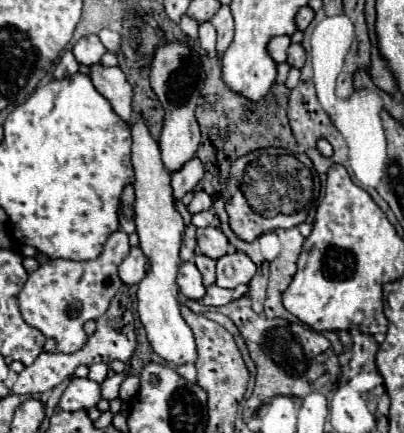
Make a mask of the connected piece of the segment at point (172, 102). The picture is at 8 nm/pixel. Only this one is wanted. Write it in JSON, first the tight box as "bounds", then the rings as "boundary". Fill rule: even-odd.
{"bounds":[151,42,205,172],"boundary":[[[165,42],[157,48],[153,62],[151,62],[151,88],[157,94],[163,110],[165,110],[165,120],[163,120],[163,128],[161,128],[161,136],[159,136],[159,150],[161,150],[161,160],[167,172],[179,172],[197,152],[199,140],[201,140],[201,132],[197,126],[197,118],[193,114],[193,110],[197,108],[197,90],[201,90],[201,78],[205,78],[203,68],[201,68],[201,54],[205,54],[199,46],[199,42]]]}

